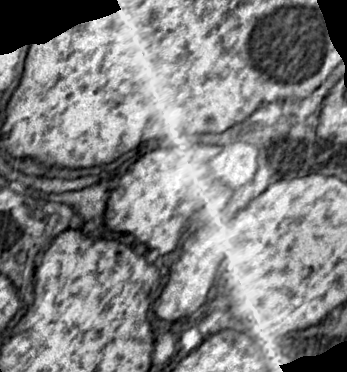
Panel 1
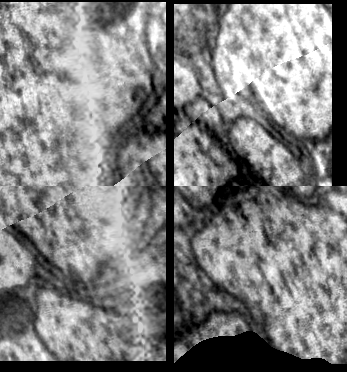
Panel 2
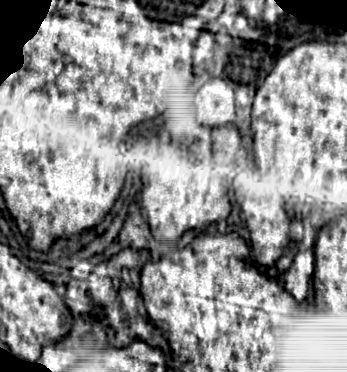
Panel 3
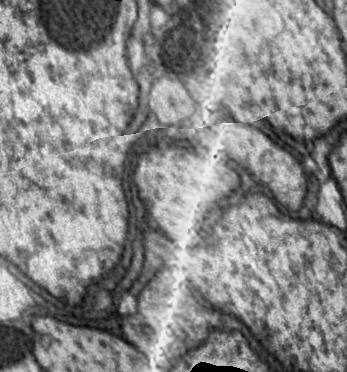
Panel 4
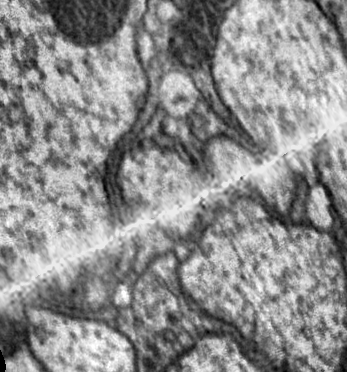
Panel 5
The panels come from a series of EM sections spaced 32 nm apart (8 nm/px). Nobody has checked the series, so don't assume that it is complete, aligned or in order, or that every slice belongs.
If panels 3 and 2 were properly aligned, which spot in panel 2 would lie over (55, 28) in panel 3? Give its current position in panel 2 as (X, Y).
(11, 90)

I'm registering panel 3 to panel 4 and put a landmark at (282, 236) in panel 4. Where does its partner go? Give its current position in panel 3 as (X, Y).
(242, 282)

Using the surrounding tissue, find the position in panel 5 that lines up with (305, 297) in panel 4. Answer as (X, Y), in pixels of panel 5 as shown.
(296, 303)

